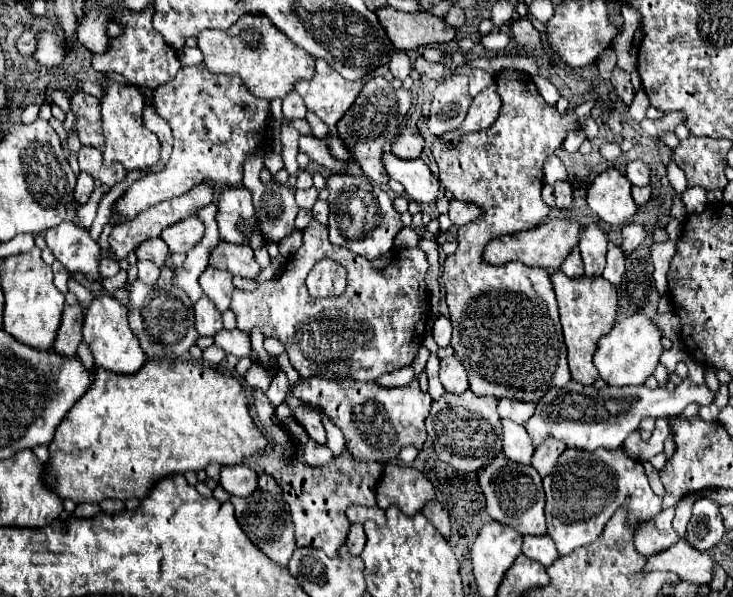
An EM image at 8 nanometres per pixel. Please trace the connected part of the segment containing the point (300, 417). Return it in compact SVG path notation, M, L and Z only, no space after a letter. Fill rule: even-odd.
M290 393L286 395L286 403L292 407L294 419L300 421L300 425L304 425L306 433L308 433L314 441L326 443L326 429L324 429L324 425L322 425L322 421L320 421L320 415L318 415L316 411L308 409L302 401L294 399Z

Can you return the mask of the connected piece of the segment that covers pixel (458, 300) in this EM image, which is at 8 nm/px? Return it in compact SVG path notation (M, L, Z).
M520 71L498 73L496 85L502 99L502 109L500 117L494 121L490 129L466 133L456 149L442 147L438 139L434 139L432 143L432 155L440 167L438 177L442 181L442 187L450 191L454 199L474 201L484 209L484 215L480 219L458 229L458 249L444 261L442 283L446 287L446 303L454 327L450 345L454 347L454 355L466 367L470 389L476 395L482 397L488 395L496 399L510 397L518 401L538 401L548 389L564 387L570 381L566 347L558 321L558 307L550 283L550 273L542 267L528 267L519 261L511 261L506 267L486 265L482 261L482 251L490 239L498 235L532 229L548 217L550 207L542 201L542 181L544 181L542 165L546 157L552 155L562 145L568 131L580 129L584 125L592 107L586 101L580 107L576 107L574 113L562 115L556 111L556 107L548 105L542 99L536 85L530 85L530 77Z

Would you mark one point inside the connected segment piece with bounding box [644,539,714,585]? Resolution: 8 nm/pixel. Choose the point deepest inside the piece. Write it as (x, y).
(690, 565)

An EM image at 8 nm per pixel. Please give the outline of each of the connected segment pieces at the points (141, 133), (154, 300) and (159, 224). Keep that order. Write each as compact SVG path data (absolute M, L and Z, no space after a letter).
M106 75L100 77L100 85L104 91L104 95L100 99L102 131L104 131L104 139L106 139L106 147L102 151L104 165L110 167L114 161L118 161L126 167L126 171L146 169L146 167L154 165L160 159L160 143L158 143L158 137L152 131L148 131L142 123L144 95L140 93L140 89L136 85L116 83L116 81L108 79Z
M162 267L162 275L156 285L144 285L142 281L136 281L134 285L128 285L130 291L130 307L128 307L128 321L134 331L134 335L140 341L140 347L150 359L158 357L170 357L178 359L188 353L188 349L196 343L198 333L194 329L194 309L192 301L186 297L186 293L172 285L172 267Z
M196 185L194 189L190 189L188 193L180 195L180 197L174 197L174 199L168 199L168 201L162 201L162 203L156 203L154 207L150 207L150 211L142 211L142 215L138 215L138 219L130 219L130 223L122 223L118 225L112 235L110 235L110 247L114 249L114 253L120 257L120 259L126 259L130 253L134 253L138 249L138 243L144 243L146 239L152 239L152 237L158 237L166 227L186 219L186 217L192 217L198 213L198 209L202 209L206 203L210 203L214 199L214 191L212 187L208 185Z

